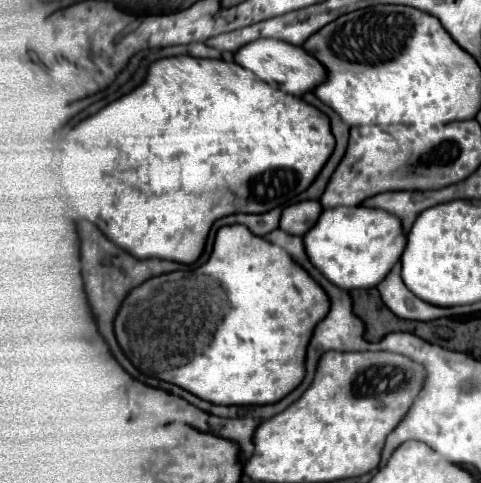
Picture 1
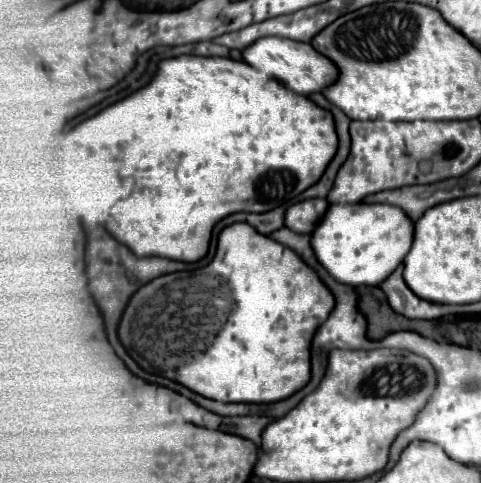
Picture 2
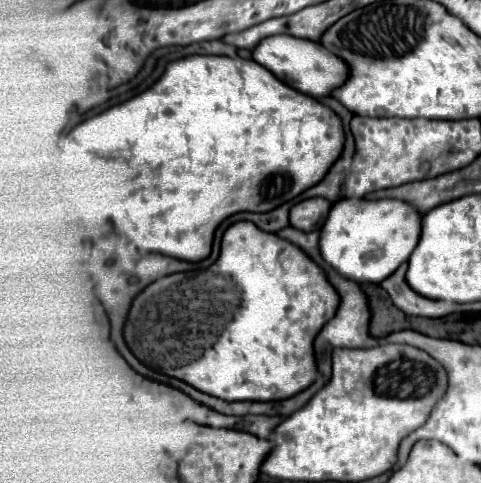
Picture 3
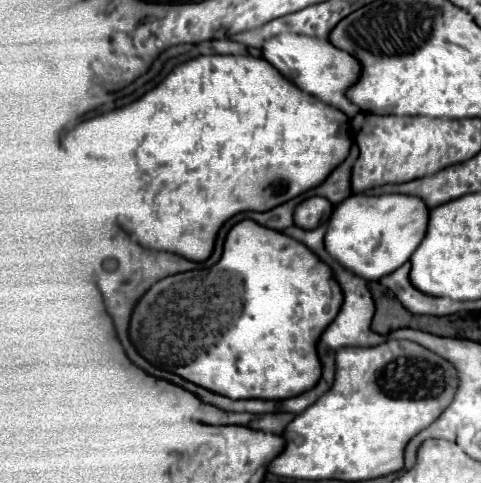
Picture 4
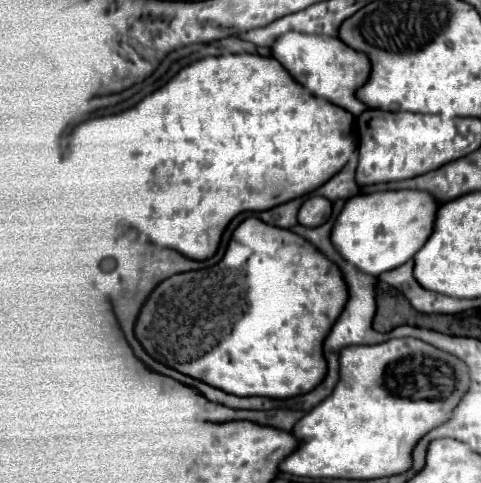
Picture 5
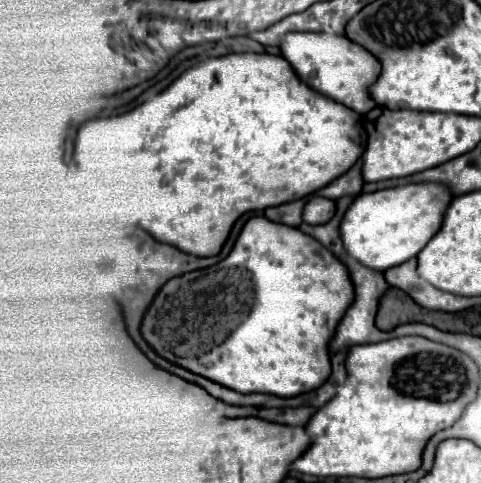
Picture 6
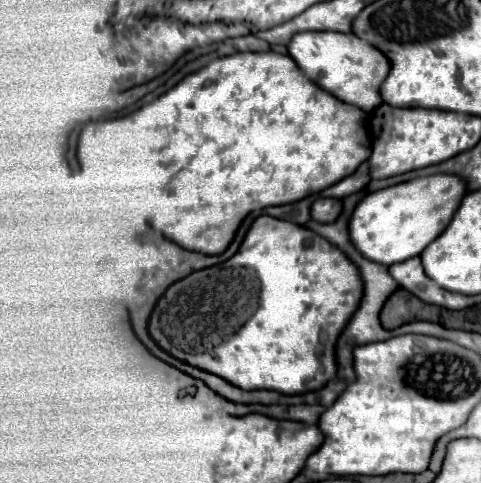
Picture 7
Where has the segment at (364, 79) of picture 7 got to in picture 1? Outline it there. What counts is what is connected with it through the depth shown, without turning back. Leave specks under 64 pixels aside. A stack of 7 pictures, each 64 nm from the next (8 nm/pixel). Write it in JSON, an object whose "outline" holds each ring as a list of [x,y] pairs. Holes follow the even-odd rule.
{"outline":[[[256,40],[256,44],[246,44],[244,48],[240,48],[240,52],[236,52],[234,60],[246,70],[252,70],[260,80],[278,84],[282,92],[288,92],[292,96],[302,96],[316,88],[320,80],[324,80],[324,66],[316,58],[308,56],[302,46],[284,44],[282,40]]]}

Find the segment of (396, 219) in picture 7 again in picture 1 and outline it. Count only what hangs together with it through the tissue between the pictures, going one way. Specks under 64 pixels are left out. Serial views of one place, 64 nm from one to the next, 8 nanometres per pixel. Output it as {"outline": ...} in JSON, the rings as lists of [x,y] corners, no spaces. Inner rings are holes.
{"outline":[[[330,208],[320,214],[312,232],[304,236],[304,246],[312,264],[332,284],[344,290],[354,290],[374,288],[384,280],[384,276],[400,260],[406,248],[406,236],[402,222],[382,208]]]}

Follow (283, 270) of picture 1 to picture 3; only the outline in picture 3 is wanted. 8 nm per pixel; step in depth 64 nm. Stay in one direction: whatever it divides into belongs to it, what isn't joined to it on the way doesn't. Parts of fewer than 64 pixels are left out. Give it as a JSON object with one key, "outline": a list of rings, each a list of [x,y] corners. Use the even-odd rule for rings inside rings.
{"outline":[[[242,220],[232,224],[222,238],[222,250],[218,260],[206,268],[206,270],[198,270],[198,272],[180,272],[180,274],[170,274],[164,276],[156,282],[152,282],[144,292],[140,292],[130,308],[126,326],[124,326],[124,338],[128,348],[134,352],[134,356],[144,362],[146,366],[152,366],[152,356],[154,356],[154,370],[174,376],[210,396],[228,400],[228,402],[236,402],[236,400],[260,400],[260,402],[270,402],[270,400],[286,400],[296,396],[298,392],[306,390],[312,382],[314,382],[314,372],[318,374],[316,368],[316,358],[314,358],[314,338],[320,332],[320,328],[332,320],[332,316],[336,314],[336,308],[340,304],[340,296],[338,292],[332,288],[332,284],[328,282],[328,278],[324,276],[324,270],[314,264],[314,260],[310,256],[304,254],[304,250],[296,248],[296,244],[288,244],[288,240],[272,234],[272,232],[264,232],[260,230],[254,222]]]}

